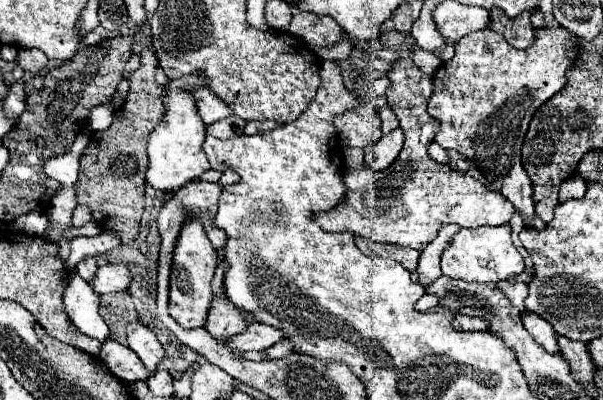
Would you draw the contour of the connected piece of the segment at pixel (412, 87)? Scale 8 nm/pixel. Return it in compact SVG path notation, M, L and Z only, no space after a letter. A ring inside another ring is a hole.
M383 31L379 35L379 41L387 49L399 51L399 57L391 63L391 69L387 71L387 77L391 79L391 87L387 91L387 105L393 109L393 113L399 117L401 129L405 133L405 145L393 165L389 165L385 171L373 171L369 167L363 169L349 169L343 173L343 183L345 183L345 199L333 207L331 211L315 213L315 223L323 227L327 233L353 233L353 235L363 235L371 241L377 243L393 243L401 247L413 247L413 249L423 249L431 239L437 237L437 231L445 223L457 223L461 227L481 227L481 225L491 225L499 227L509 223L509 219L515 213L515 207L499 193L487 189L483 183L475 180L467 174L453 171L449 165L441 165L435 159L429 157L427 145L433 141L433 137L439 131L439 121L433 119L427 113L427 101L431 97L431 77L425 75L419 67L413 63L413 47L415 39L411 35L403 35L401 31Z

